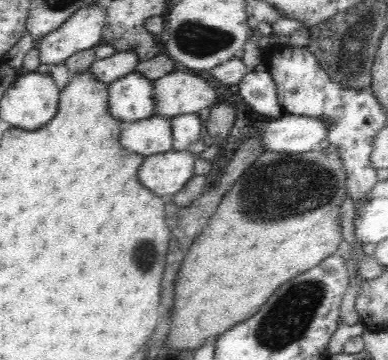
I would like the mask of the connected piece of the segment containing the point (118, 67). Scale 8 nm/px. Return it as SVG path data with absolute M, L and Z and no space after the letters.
M133 49L113 52L112 55L104 59L95 59L90 65L89 71L97 75L101 81L109 84L115 82L122 76L132 73L139 64L139 55Z

